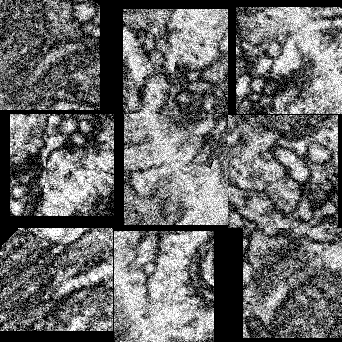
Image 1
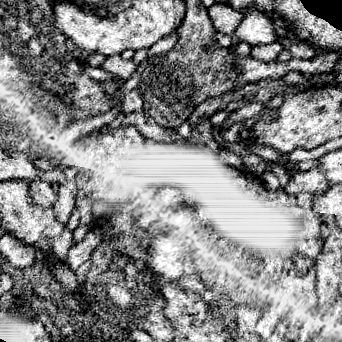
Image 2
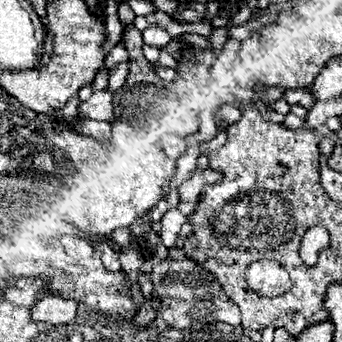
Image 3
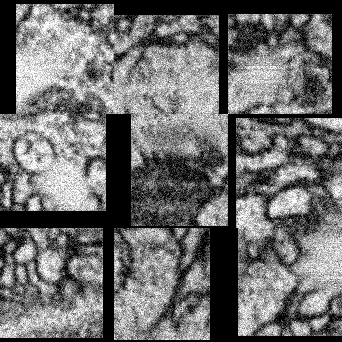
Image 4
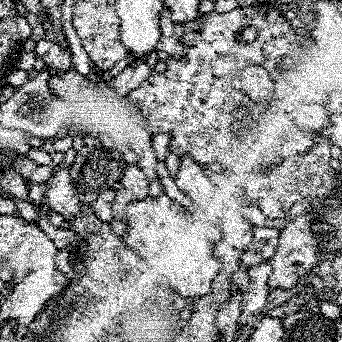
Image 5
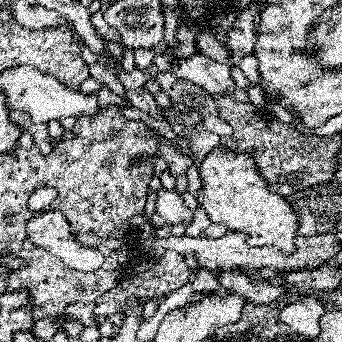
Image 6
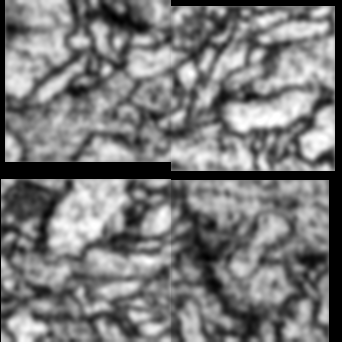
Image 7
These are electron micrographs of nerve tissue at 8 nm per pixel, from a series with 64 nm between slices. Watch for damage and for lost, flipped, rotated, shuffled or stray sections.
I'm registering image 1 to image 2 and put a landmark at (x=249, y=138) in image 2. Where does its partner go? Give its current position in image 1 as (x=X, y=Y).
(x=70, y=145)

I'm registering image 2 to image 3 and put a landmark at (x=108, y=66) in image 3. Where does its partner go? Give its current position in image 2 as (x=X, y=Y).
(x=163, y=37)

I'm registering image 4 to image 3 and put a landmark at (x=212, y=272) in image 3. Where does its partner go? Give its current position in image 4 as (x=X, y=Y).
(x=320, y=62)

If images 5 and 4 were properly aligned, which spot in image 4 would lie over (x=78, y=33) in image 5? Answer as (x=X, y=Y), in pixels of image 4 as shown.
(x=143, y=57)

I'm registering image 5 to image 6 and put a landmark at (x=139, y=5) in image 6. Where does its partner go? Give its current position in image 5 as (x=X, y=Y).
(x=22, y=105)

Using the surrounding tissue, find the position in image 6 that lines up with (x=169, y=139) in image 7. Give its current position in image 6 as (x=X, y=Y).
(x=183, y=150)

